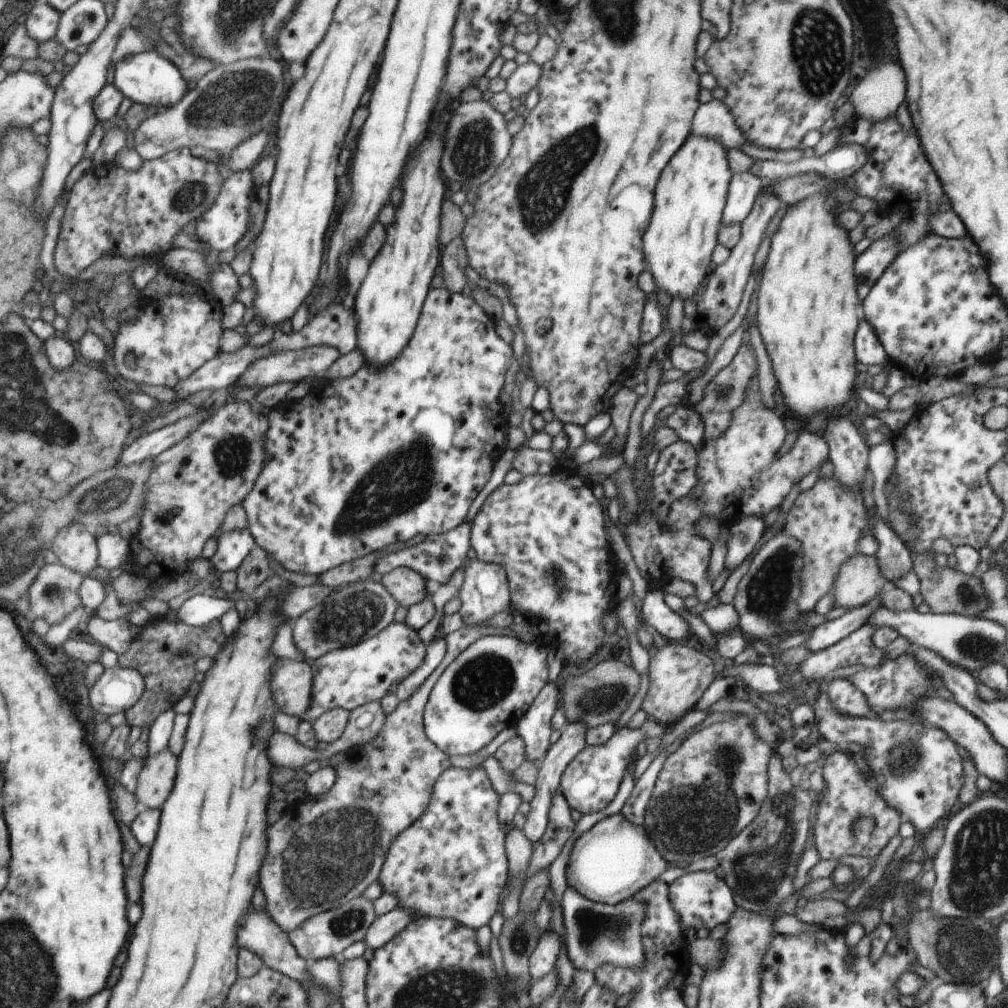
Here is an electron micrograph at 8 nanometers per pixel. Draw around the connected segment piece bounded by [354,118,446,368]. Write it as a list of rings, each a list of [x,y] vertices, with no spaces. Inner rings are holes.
[[[434,118],[430,142],[426,142],[426,146],[414,154],[414,162],[410,162],[410,174],[406,174],[406,182],[402,182],[402,204],[394,214],[394,222],[386,228],[386,242],[372,260],[356,296],[358,346],[378,368],[384,364],[392,366],[408,346],[438,266],[440,206],[446,192],[438,174],[442,148],[442,126],[440,120]]]

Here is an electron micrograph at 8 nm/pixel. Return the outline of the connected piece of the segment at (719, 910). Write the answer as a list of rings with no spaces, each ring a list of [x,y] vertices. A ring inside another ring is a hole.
[[[714,871],[688,872],[688,874],[678,876],[674,882],[670,882],[669,898],[681,914],[681,920],[685,924],[686,930],[694,928],[697,931],[704,927],[711,931],[718,924],[728,922],[737,908],[732,888],[725,882],[721,874]]]

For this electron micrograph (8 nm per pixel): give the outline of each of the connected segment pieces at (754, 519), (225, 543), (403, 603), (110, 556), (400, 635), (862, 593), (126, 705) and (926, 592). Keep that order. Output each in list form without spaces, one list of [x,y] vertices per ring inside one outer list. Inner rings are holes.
[[[757,516],[746,517],[731,526],[727,538],[725,569],[732,574],[754,552],[758,540],[765,530],[765,522]]]
[[[251,528],[232,532],[225,530],[219,538],[219,549],[212,560],[219,573],[239,571],[257,546],[257,539]]]
[[[396,568],[378,579],[400,607],[410,608],[427,597],[431,597],[431,585],[413,569]]]
[[[107,533],[98,537],[98,548],[101,549],[100,566],[109,572],[126,566],[133,554],[131,540],[120,534]]]
[[[396,621],[362,643],[330,652],[312,662],[313,706],[301,720],[315,723],[332,710],[346,708],[352,711],[364,704],[381,701],[394,682],[403,682],[423,663],[425,652],[426,647],[418,638],[418,632],[405,622]]]
[[[854,555],[837,574],[834,585],[836,607],[849,606],[852,609],[879,598],[887,578],[881,574],[878,559],[874,556]]]
[[[117,667],[105,670],[90,690],[91,704],[98,713],[108,717],[126,713],[146,695],[147,684],[138,668]]]
[[[928,549],[925,553],[912,551],[910,554],[912,554],[913,568],[922,584],[922,594],[932,612],[978,617],[988,607],[992,607],[980,576],[961,573],[954,566],[938,566],[938,562],[934,561],[935,553],[932,549]]]

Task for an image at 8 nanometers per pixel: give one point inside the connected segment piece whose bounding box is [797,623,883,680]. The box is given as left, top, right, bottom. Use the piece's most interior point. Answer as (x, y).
(857, 648)

